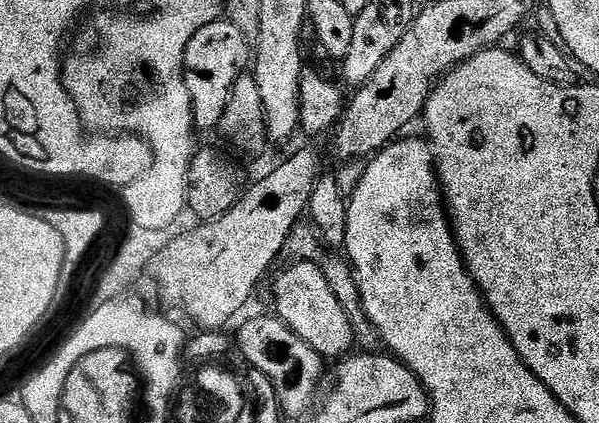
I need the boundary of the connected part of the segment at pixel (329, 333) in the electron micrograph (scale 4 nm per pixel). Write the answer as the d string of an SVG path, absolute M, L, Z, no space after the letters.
M297 259L294 265L287 266L273 285L273 301L277 304L276 316L323 359L340 359L354 348L347 311L343 311L343 303L335 299L335 291L331 291L331 283L327 283L327 275L316 260Z

